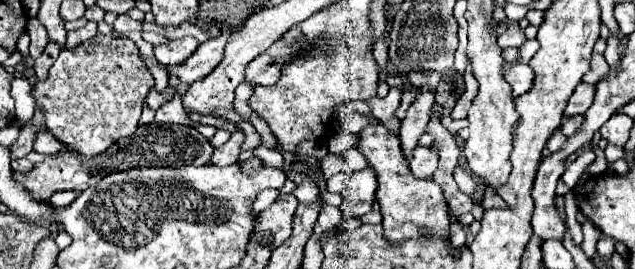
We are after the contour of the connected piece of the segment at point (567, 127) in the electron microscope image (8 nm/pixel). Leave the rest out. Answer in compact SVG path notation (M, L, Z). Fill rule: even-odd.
M573 116L573 118L567 118L561 124L561 132L565 136L573 136L573 134L577 134L581 130L581 126L583 126L583 116Z

